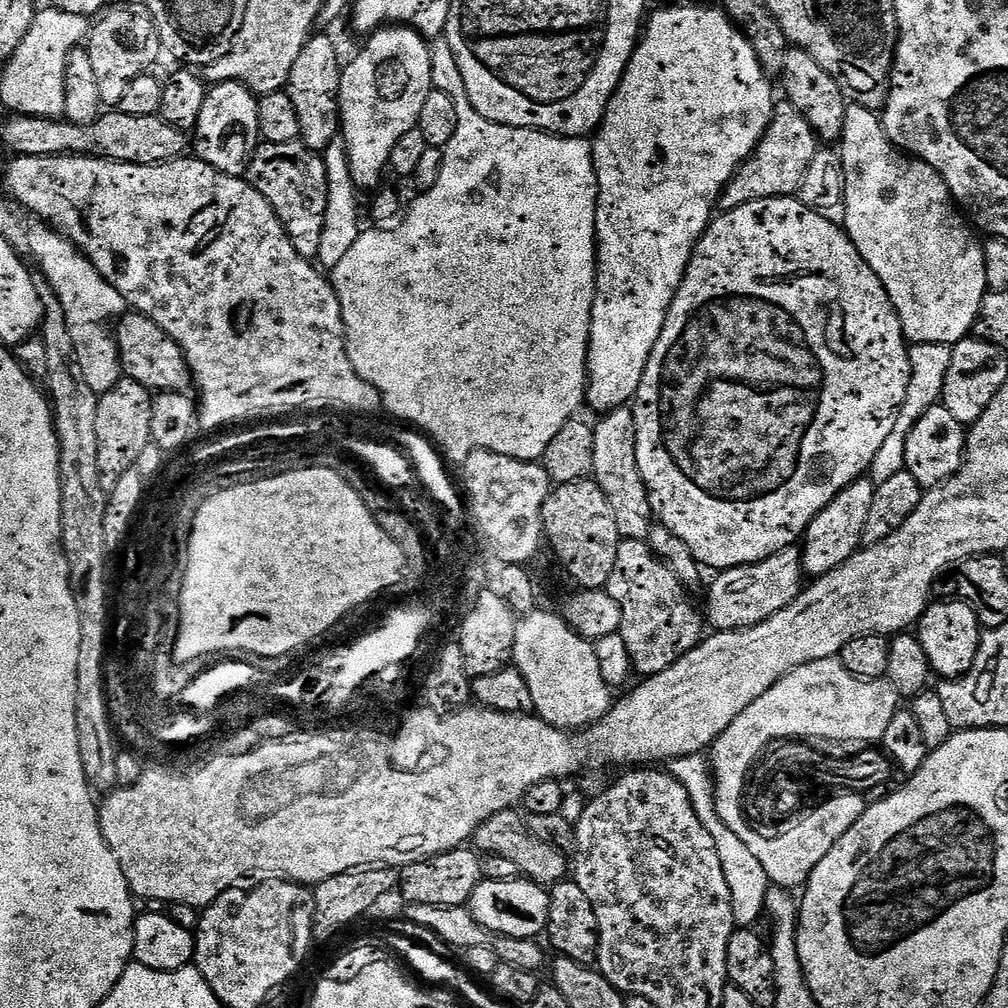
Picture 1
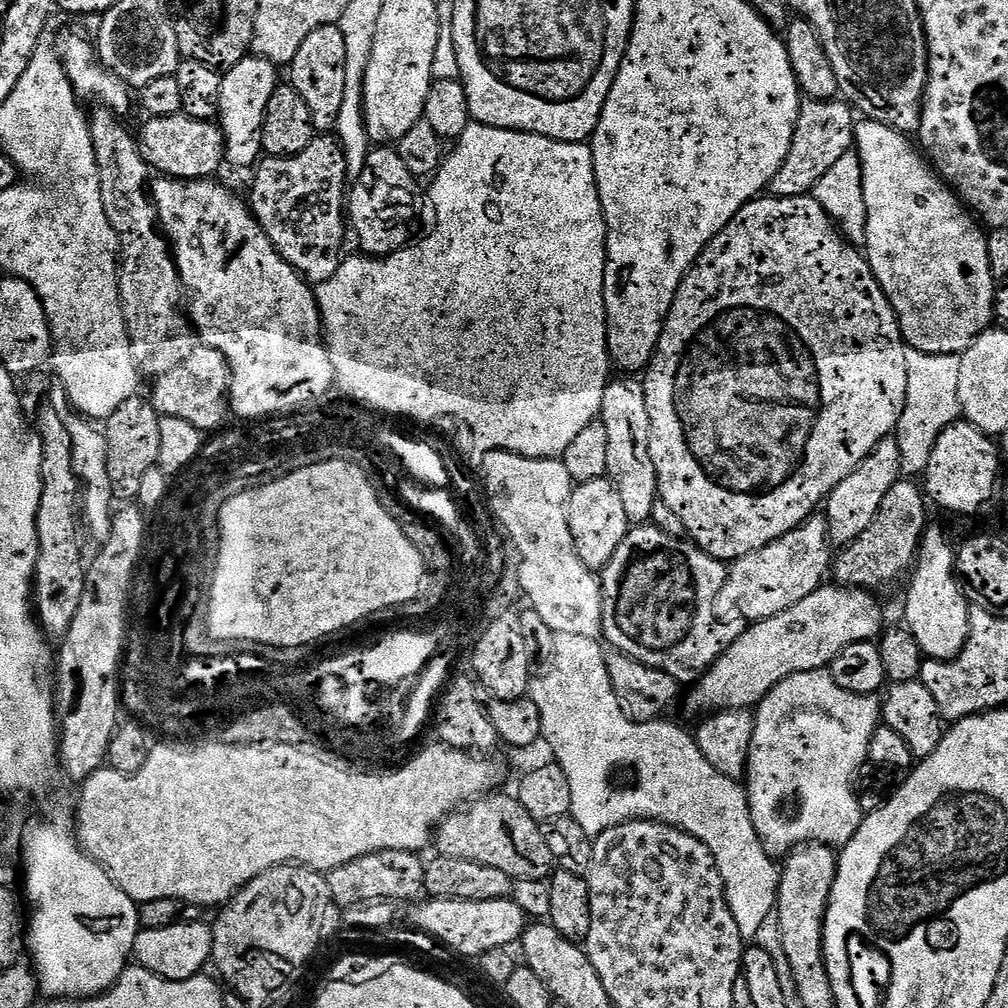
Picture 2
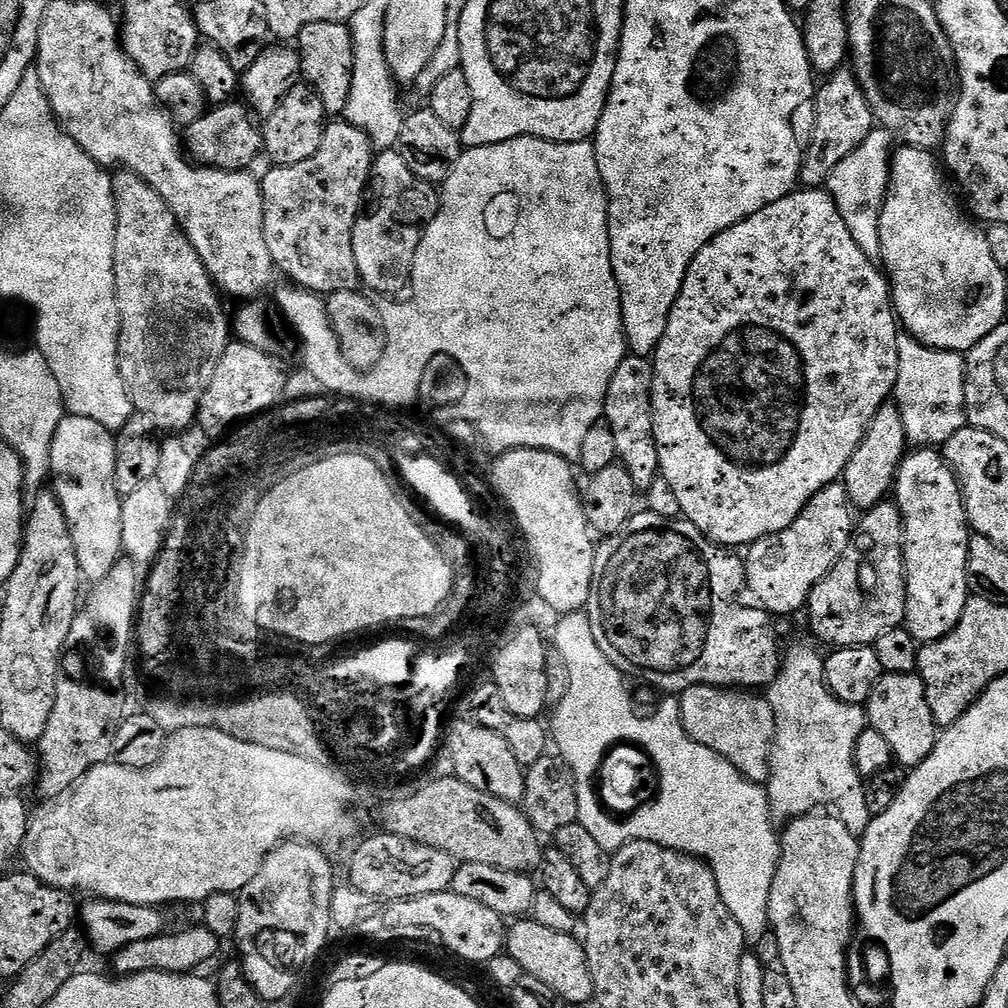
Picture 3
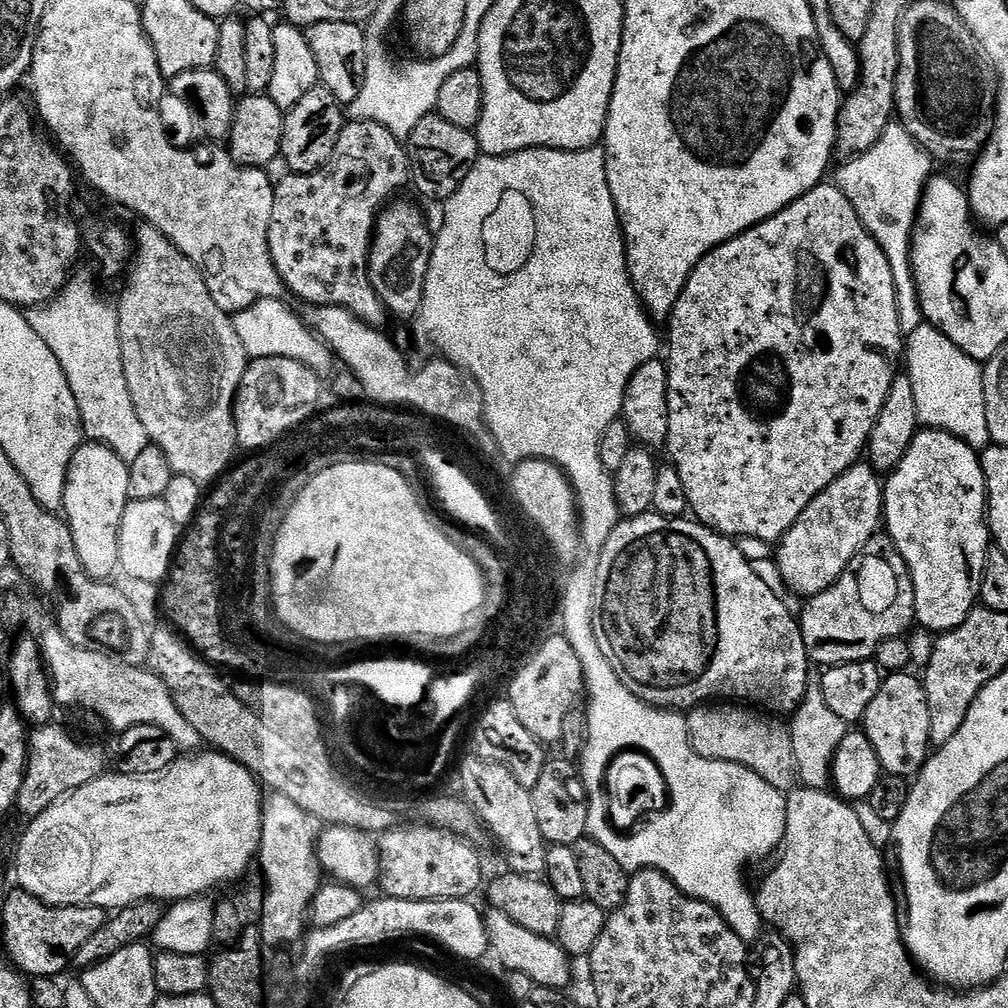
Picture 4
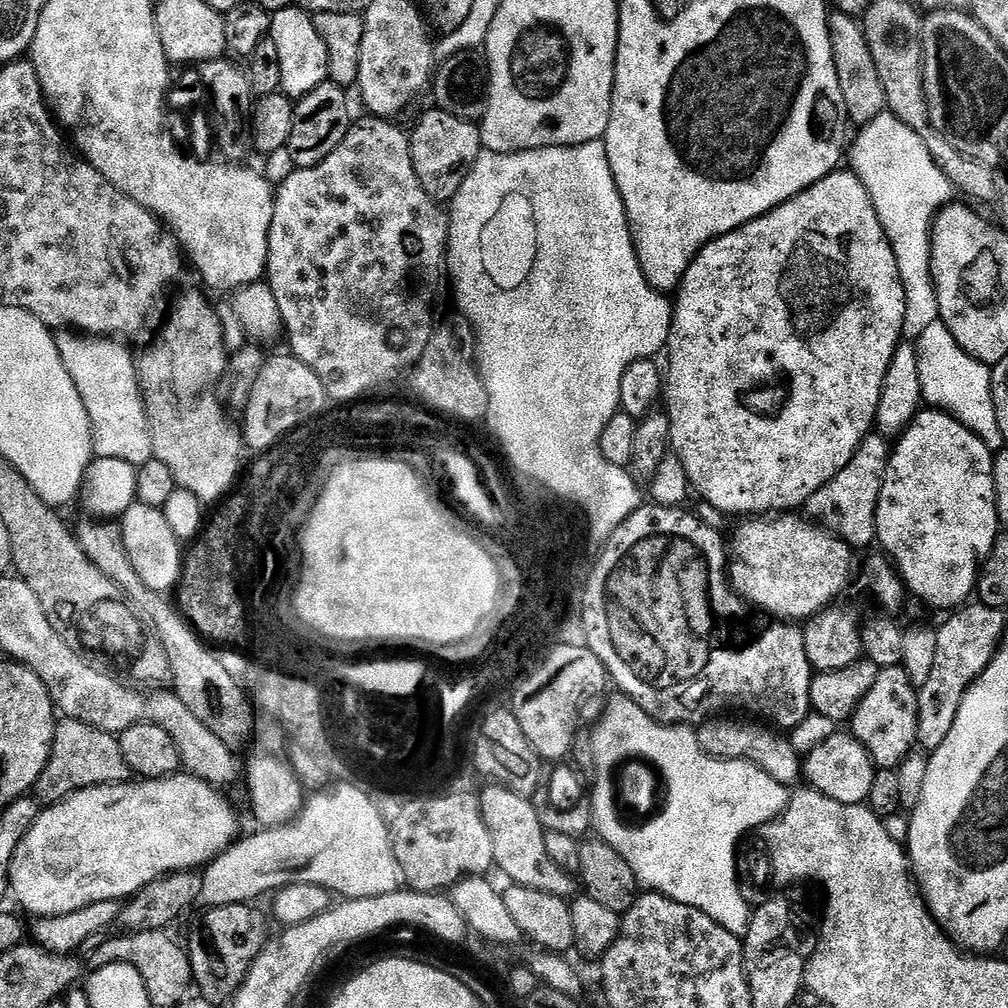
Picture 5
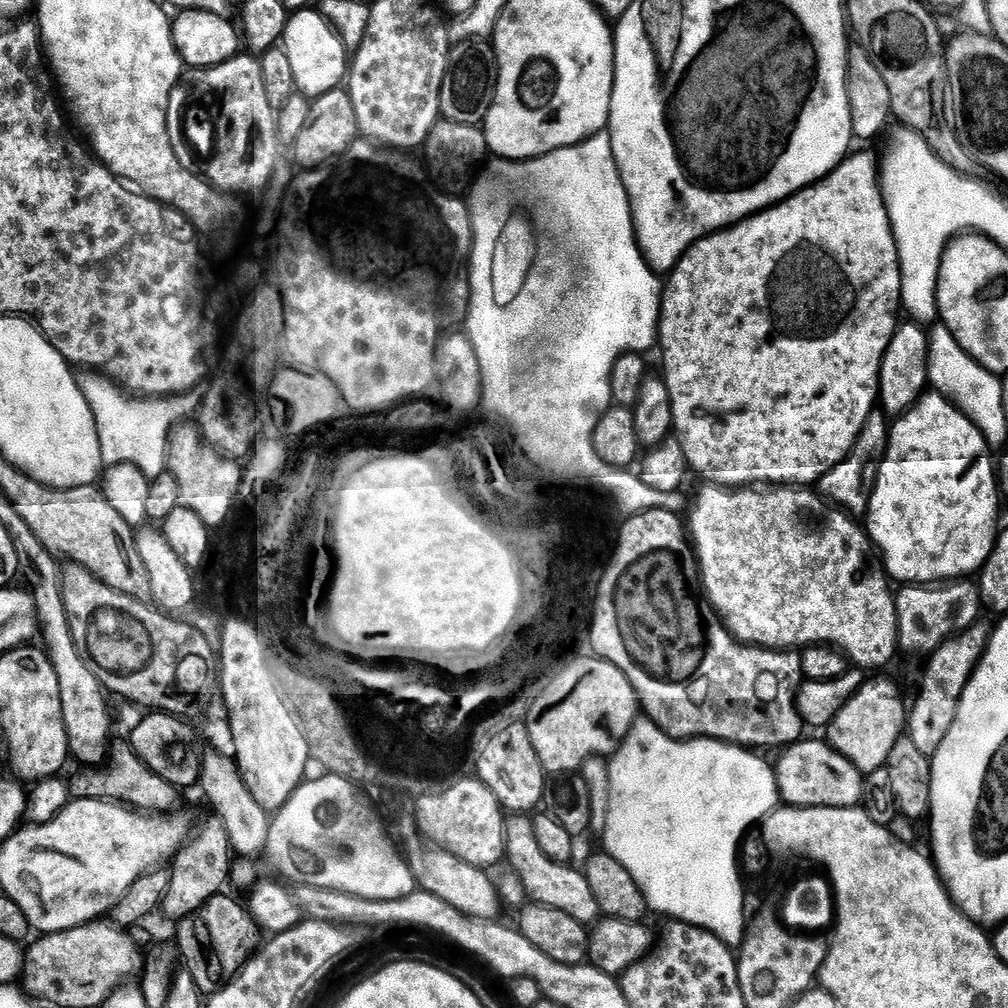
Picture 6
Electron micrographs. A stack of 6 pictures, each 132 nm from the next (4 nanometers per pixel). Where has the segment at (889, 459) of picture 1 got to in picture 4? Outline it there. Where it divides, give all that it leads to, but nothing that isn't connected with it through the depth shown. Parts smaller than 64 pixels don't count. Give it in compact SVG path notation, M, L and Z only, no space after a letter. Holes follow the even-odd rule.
M920 322L920 325L909 336L907 333L906 360L907 356L906 374L912 383L917 421L929 429L948 432L971 444L977 450L989 447L990 437L984 402L984 370L981 361L974 359L973 356L968 356L945 332L940 331L935 324L927 322Z

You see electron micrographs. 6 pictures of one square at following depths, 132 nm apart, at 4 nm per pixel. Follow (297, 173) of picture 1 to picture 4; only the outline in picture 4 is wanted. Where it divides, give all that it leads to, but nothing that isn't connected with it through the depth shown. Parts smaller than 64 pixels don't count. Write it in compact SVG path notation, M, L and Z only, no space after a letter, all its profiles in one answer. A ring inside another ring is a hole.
M353 119L351 122L345 123L344 128L340 131L340 137L336 143L336 155L332 159L325 162L320 168L314 169L312 172L302 172L299 174L288 174L284 181L275 185L276 193L274 194L274 210L270 214L270 226L268 227L268 245L270 246L270 254L274 266L278 270L278 274L284 279L289 293L296 288L300 288L299 299L304 302L328 302L333 299L333 285L337 283L338 275L336 272L344 272L347 268L363 269L368 263L368 251L372 244L373 229L376 226L377 215L382 206L386 205L397 195L395 193L405 183L410 180L410 169L408 167L408 153L405 145L398 137L395 137L386 125L380 124L378 121Z

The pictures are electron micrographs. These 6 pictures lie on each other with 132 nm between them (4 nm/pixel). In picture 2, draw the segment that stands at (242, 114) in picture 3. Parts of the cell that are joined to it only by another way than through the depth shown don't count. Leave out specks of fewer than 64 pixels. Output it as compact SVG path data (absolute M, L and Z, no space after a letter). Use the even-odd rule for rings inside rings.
M183 114L145 119L138 131L138 143L142 158L153 173L173 180L207 180L215 177L220 167L225 167L224 131L219 123L199 120Z

